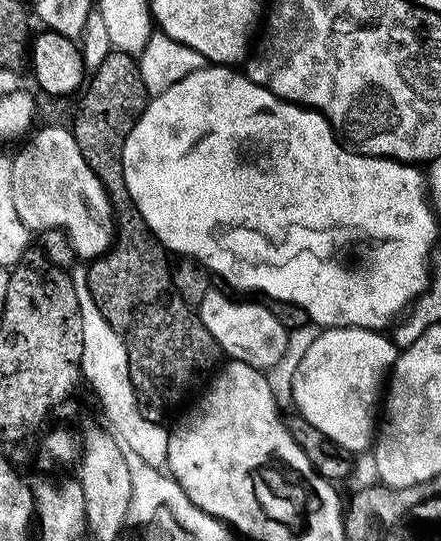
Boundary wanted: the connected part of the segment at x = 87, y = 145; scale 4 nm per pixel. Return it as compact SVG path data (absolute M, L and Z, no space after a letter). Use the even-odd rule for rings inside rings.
M109 51L109 54L98 63L89 86L83 89L80 90L81 98L77 101L77 110L74 111L71 122L73 138L75 143L79 143L83 159L93 169L97 178L105 184L105 189L109 192L109 202L119 205L121 209L121 214L115 218L115 232L120 235L121 243L113 241L107 252L90 264L93 266L89 269L87 282L90 285L91 295L94 296L103 319L125 340L129 351L130 377L140 400L153 409L173 409L181 404L184 406L194 396L193 388L196 385L204 386L210 374L218 368L219 350L211 331L203 327L194 306L185 304L185 300L179 294L171 291L170 258L167 256L167 250L147 227L143 215L137 210L127 191L121 174L121 148L125 136L131 131L131 127L147 104L145 85L142 84L138 73L138 62L126 52Z

